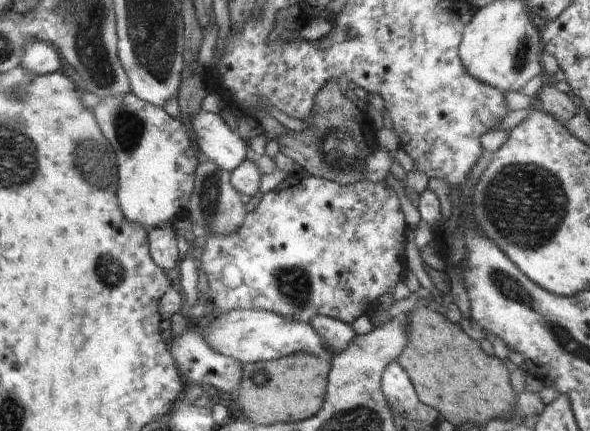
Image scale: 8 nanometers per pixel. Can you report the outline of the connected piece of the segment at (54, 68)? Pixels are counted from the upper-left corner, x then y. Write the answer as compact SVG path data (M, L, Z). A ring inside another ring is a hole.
M31 40L23 52L20 66L37 74L49 74L60 71L60 58L59 53L50 44Z

